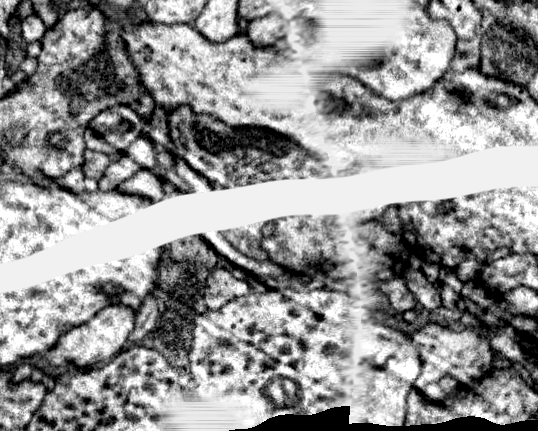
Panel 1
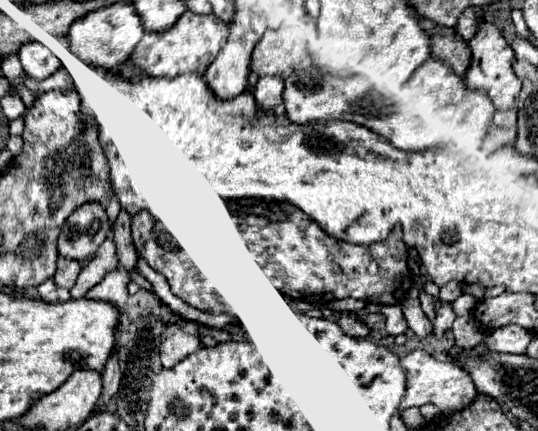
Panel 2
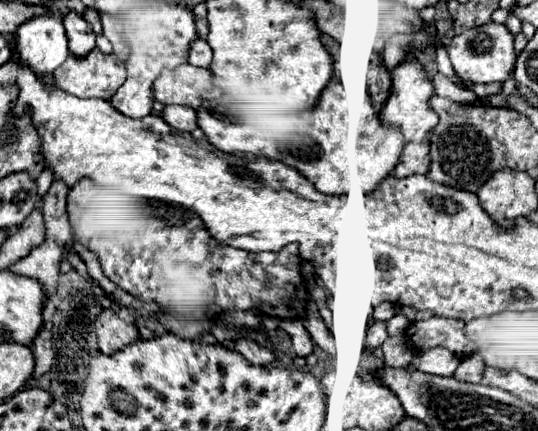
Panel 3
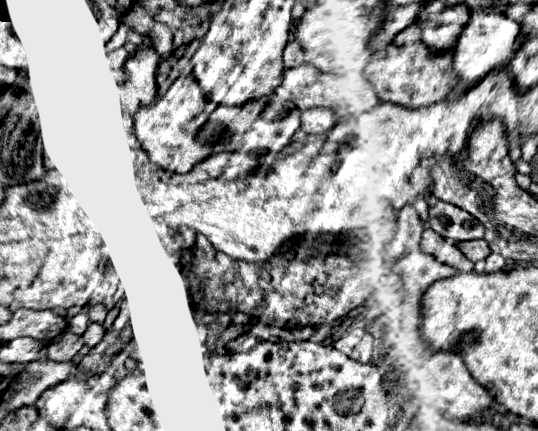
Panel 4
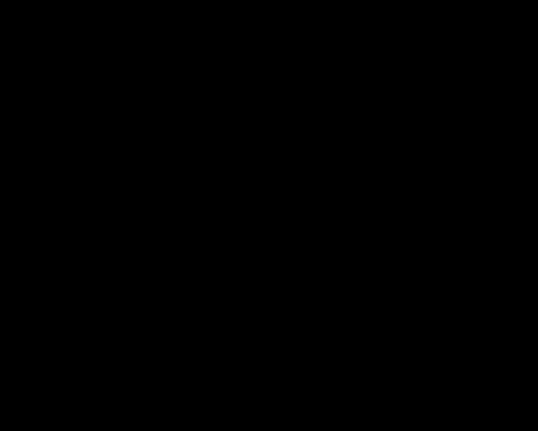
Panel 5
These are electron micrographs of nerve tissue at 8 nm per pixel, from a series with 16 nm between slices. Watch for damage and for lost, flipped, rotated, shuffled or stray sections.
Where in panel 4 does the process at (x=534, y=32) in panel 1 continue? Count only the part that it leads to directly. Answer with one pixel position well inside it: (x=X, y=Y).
(x=3, y=130)

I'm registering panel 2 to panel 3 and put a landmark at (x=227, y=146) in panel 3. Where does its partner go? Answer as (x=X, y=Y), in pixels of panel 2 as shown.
(x=302, y=117)

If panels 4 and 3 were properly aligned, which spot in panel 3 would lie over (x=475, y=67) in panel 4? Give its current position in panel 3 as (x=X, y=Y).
(x=43, y=61)

